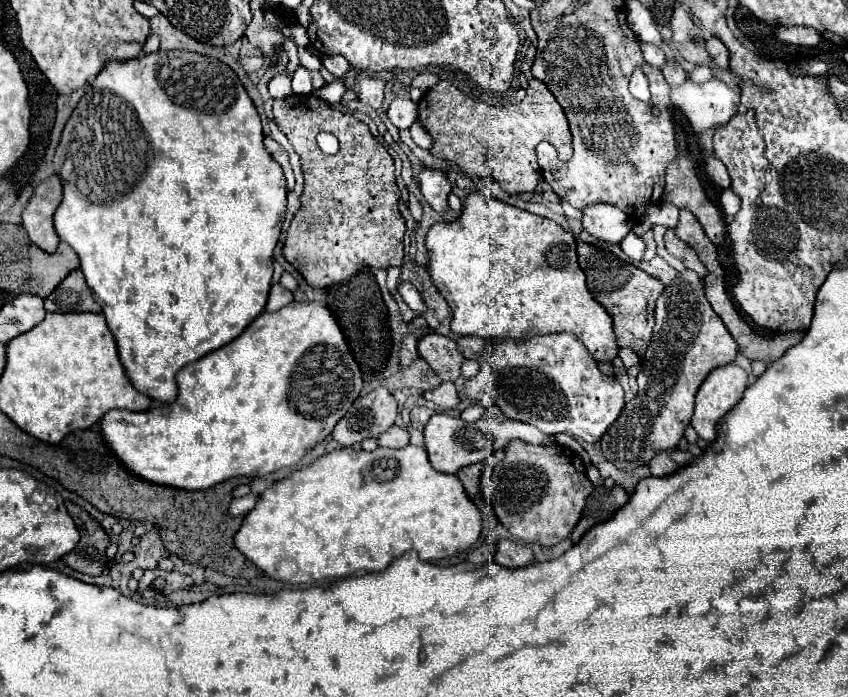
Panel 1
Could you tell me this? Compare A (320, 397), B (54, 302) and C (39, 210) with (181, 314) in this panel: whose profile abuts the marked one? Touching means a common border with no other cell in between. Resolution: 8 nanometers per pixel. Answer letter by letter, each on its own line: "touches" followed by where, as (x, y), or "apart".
A: touches (207, 353)
B: touches (90, 289)
C: touches (55, 211)

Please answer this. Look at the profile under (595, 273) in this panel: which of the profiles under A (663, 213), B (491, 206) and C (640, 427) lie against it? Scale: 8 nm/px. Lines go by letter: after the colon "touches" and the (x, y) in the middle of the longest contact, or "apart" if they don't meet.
A: apart
B: touches (593, 295)
C: touches (654, 321)

